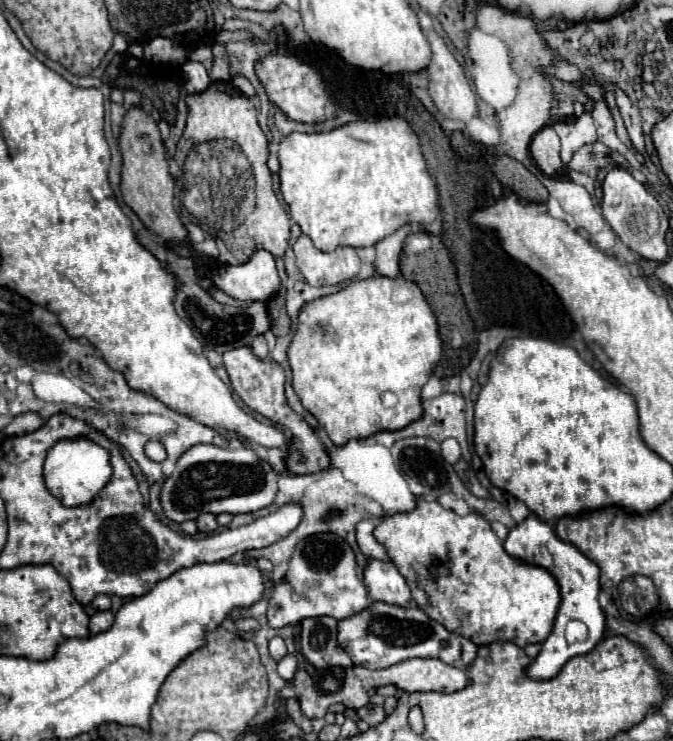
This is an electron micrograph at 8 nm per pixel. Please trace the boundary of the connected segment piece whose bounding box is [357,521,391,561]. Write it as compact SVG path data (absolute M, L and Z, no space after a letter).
M361 521L357 525L357 543L361 547L361 551L371 557L371 559L381 559L381 561L391 561L387 555L385 545L381 545L375 535L373 535L373 523L371 521Z

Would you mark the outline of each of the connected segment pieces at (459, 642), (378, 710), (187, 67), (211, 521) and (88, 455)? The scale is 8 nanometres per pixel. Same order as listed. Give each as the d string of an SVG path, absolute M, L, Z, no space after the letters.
M373 601L367 609L337 621L337 643L349 653L353 665L363 665L369 669L385 669L413 657L435 657L453 667L465 669L477 657L475 643L447 631L417 605L397 607L377 601Z
M365 705L365 707L361 707L361 709L357 709L357 715L367 723L367 725L377 725L377 723L381 723L383 719L385 719L385 711L383 711L383 707L377 707L377 705Z
M186 61L183 65L183 75L185 75L185 88L189 93L201 93L211 85L209 73L203 63Z
M201 513L195 523L201 533L213 533L217 529L217 519L213 513Z
M71 439L71 441L61 441L55 447L49 449L47 459L45 459L45 485L61 503L67 507L73 507L77 503L89 503L101 487L109 481L109 453L103 447L97 447L97 443L89 443L89 439Z

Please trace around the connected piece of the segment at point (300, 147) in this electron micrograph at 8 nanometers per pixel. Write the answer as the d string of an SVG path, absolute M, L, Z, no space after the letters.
M387 117L387 119L379 119L379 121L355 121L355 123L337 127L329 133L315 133L315 135L291 133L289 137L285 137L279 143L279 163L281 163L281 169L279 169L281 187L279 189L281 189L281 195L283 195L285 203L289 205L291 219L301 227L301 231L323 253L335 251L337 247L345 247L345 245L349 245L349 247L369 247L369 245L375 245L379 239L391 235L393 231L397 231L397 227L405 225L405 223L431 223L437 217L437 189L435 189L435 185L433 185L433 181L427 173L425 159L423 159L421 147L419 147L419 139L417 139L415 131L411 129L411 125L403 117Z

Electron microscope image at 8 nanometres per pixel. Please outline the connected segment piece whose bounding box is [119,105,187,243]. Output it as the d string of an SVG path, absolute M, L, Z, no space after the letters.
M133 105L127 109L123 123L121 123L121 135L119 135L119 149L123 155L123 171L121 171L121 195L123 201L139 215L139 219L145 223L147 229L161 235L165 241L181 243L187 239L187 231L183 223L177 217L177 211L173 207L173 179L169 175L167 165L167 153L165 145L159 135L159 127L155 119L143 111L139 105Z

